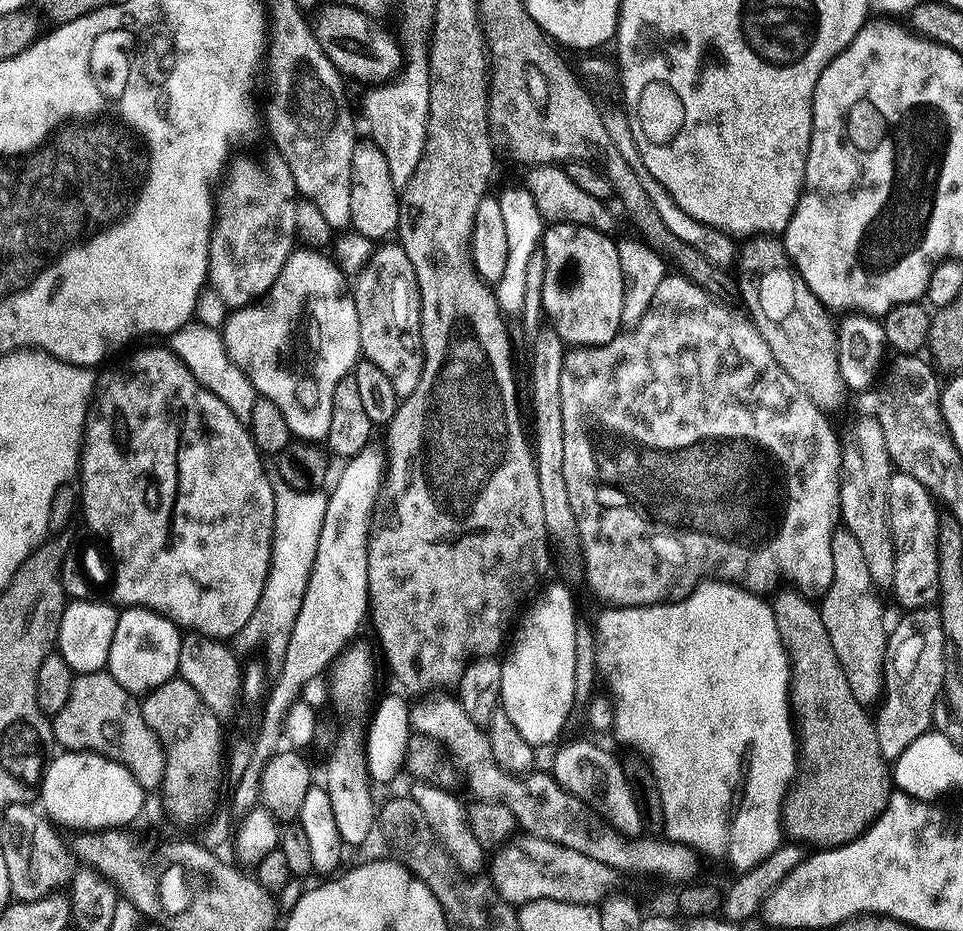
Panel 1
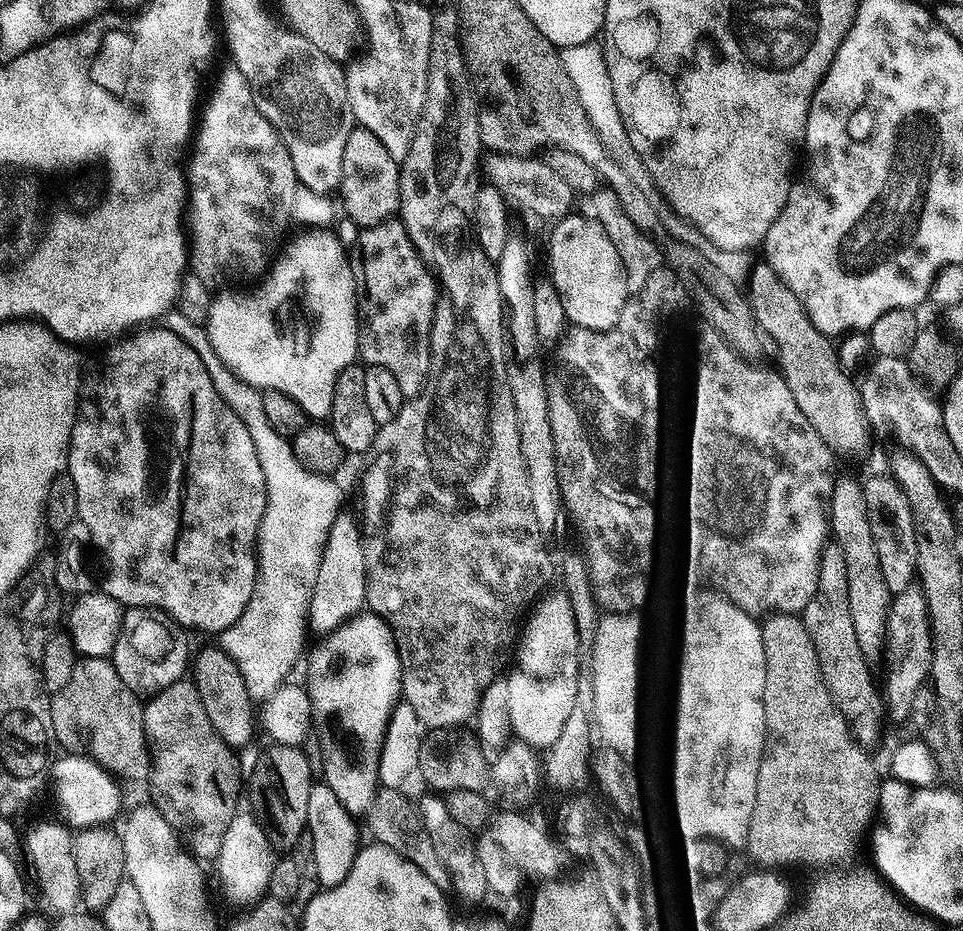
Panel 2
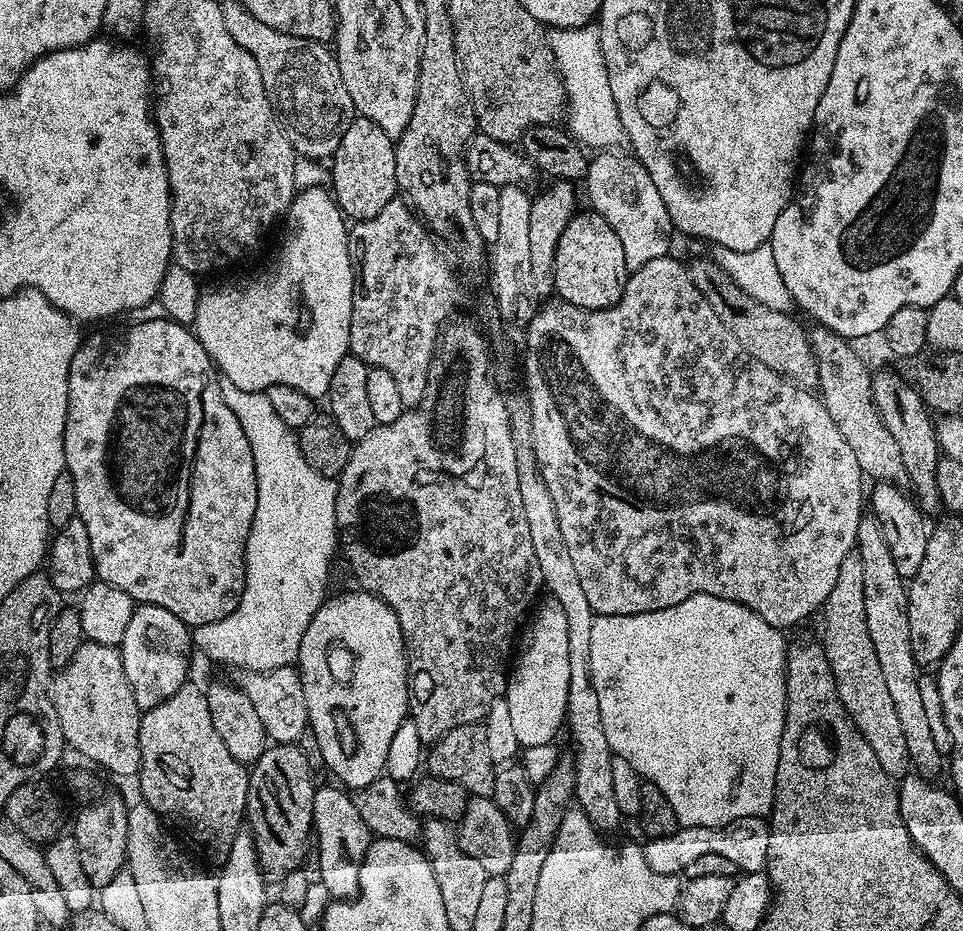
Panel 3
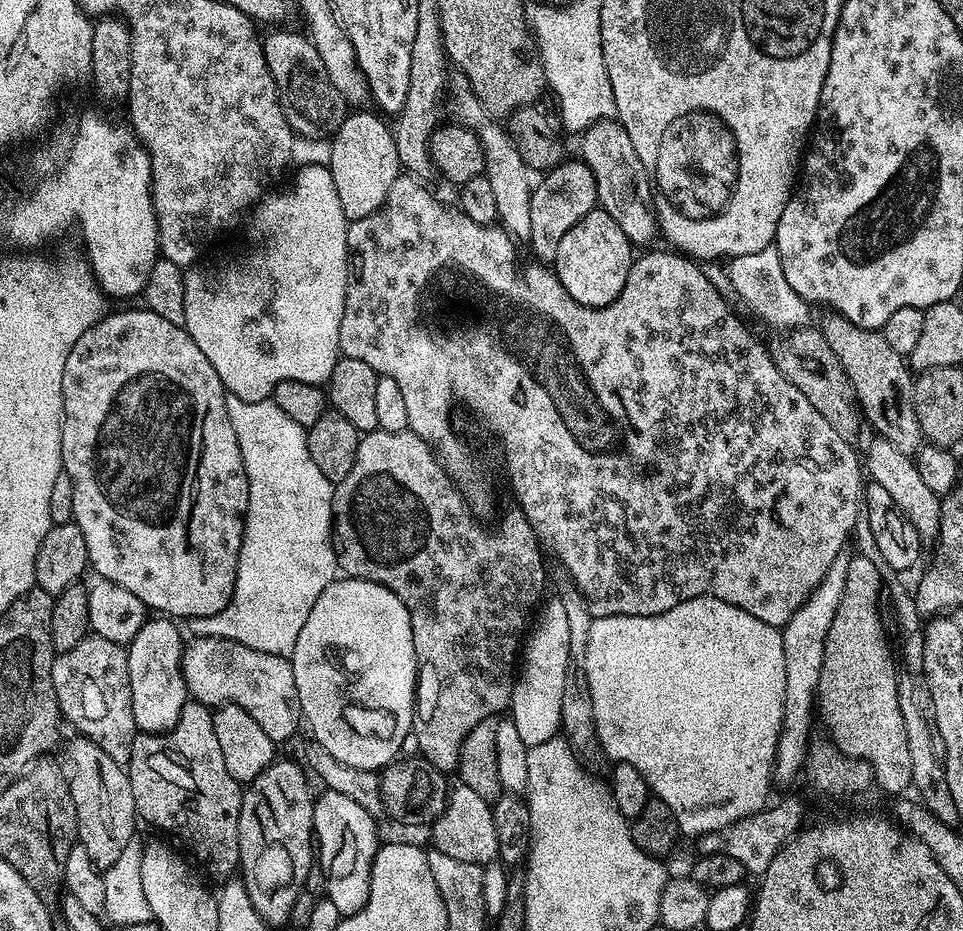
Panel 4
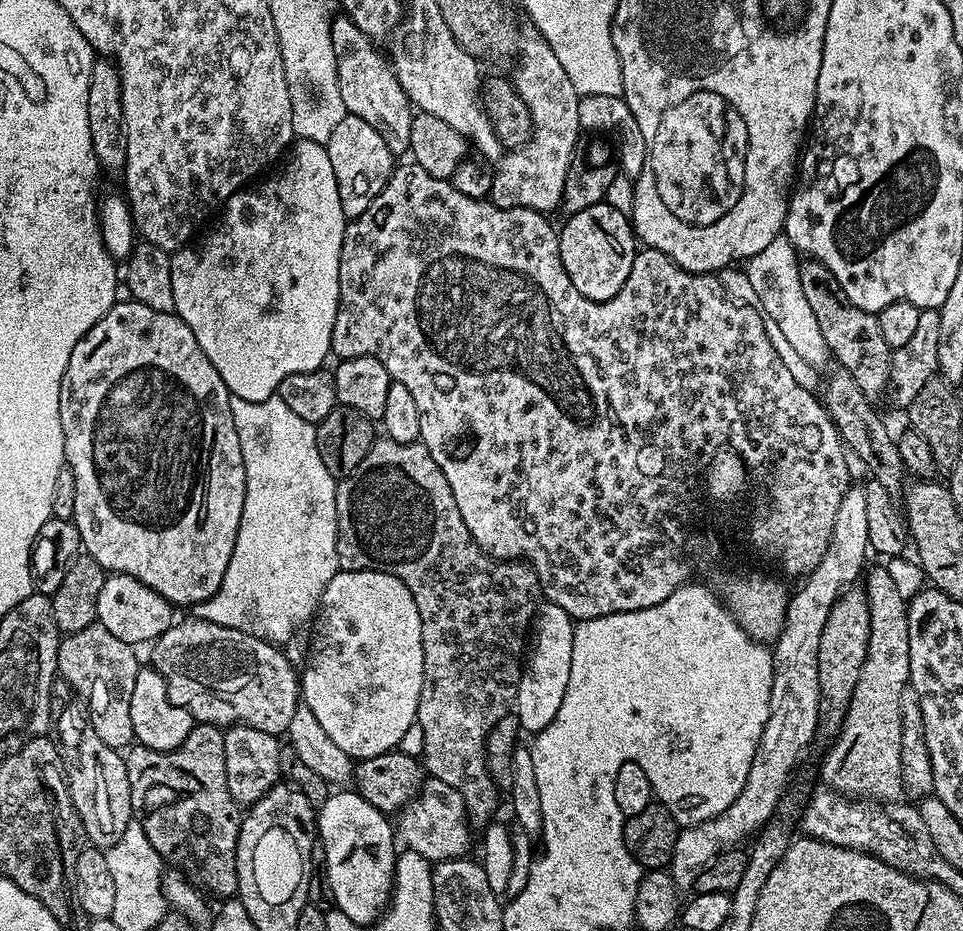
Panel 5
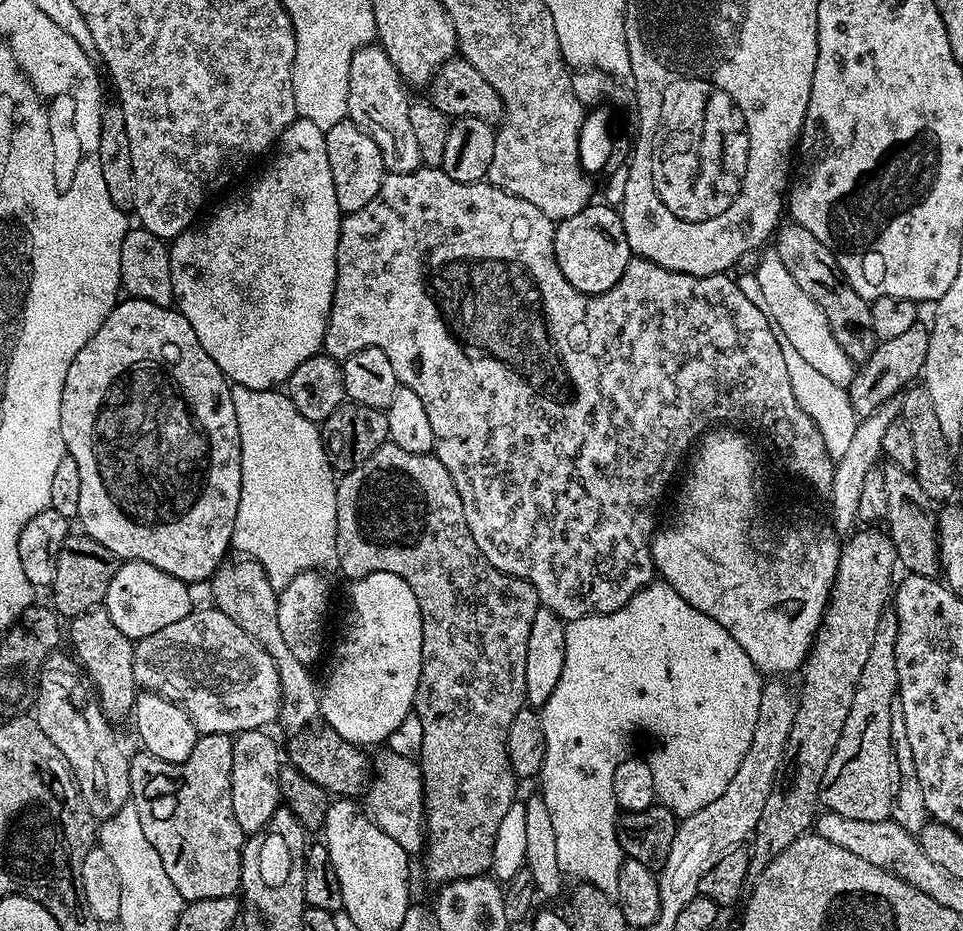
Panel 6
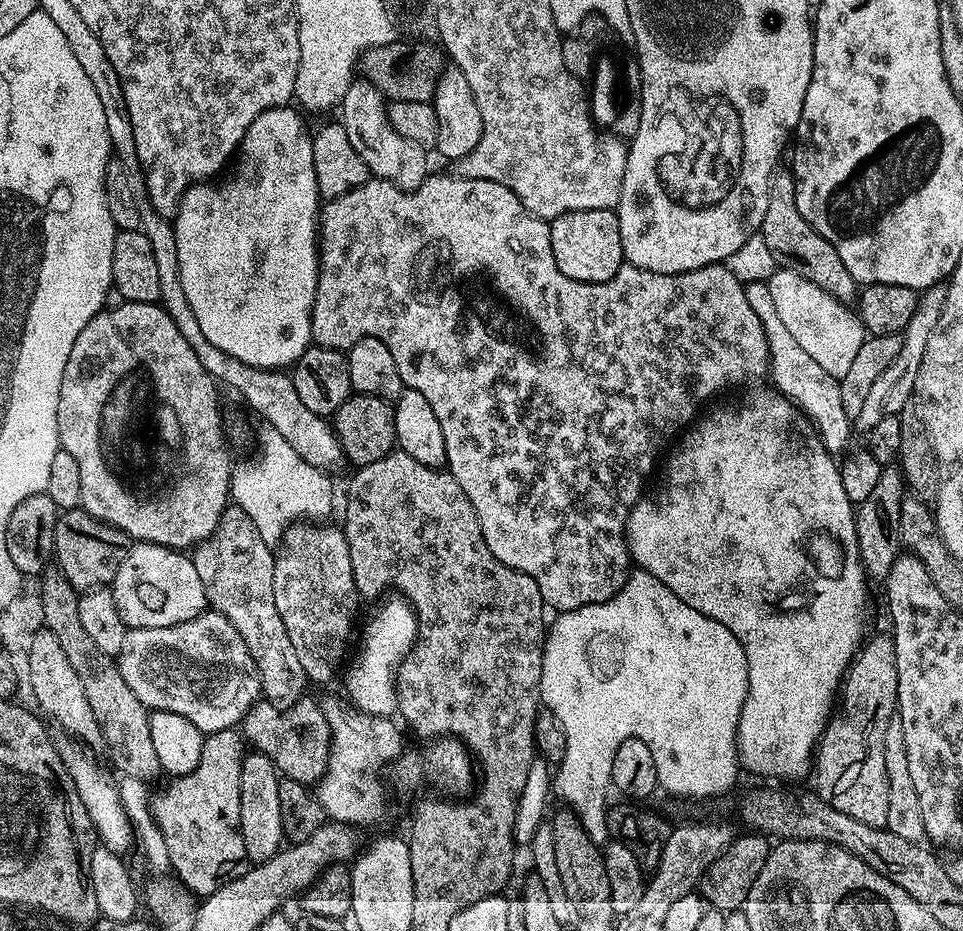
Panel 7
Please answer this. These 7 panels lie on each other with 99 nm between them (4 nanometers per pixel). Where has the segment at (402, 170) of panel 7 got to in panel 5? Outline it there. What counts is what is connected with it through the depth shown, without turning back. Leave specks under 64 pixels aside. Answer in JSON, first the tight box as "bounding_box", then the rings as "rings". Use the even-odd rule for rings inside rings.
{"bounding_box":[332,14,414,157],"rings":[[[343,14],[337,15],[332,21],[332,40],[337,56],[337,84],[347,115],[370,122],[370,126],[382,134],[386,146],[390,146],[393,157],[405,155],[410,146],[410,122],[414,109],[389,61],[376,50],[374,41],[362,34],[362,30],[358,30],[358,26],[354,26],[354,22]]]}

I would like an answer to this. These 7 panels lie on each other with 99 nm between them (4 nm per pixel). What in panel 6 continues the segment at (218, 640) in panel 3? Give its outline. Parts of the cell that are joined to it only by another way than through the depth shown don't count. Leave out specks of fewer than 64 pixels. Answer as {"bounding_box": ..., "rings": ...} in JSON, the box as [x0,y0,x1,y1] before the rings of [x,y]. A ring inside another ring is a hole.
{"bounding_box":[231,386,338,590],"rings":[[[239,386],[232,388],[232,401],[234,402],[234,414],[238,418],[238,434],[240,435],[240,461],[242,462],[242,490],[240,491],[240,501],[238,502],[238,518],[234,522],[232,531],[231,547],[236,548],[249,561],[256,561],[264,568],[269,581],[276,590],[284,588],[298,574],[323,569],[323,564],[330,561],[336,554],[336,486],[338,483],[337,473],[334,465],[325,451],[325,444],[322,439],[322,432],[313,421],[307,420],[301,412],[296,409],[294,402],[283,391],[263,388],[254,390],[253,388],[242,388]]]}

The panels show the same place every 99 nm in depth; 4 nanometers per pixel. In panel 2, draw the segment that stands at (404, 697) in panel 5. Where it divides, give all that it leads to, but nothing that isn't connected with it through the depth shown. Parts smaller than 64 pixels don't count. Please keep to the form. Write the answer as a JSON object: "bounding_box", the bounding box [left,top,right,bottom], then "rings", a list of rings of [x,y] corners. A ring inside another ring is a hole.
{"bounding_box":[306,614,401,818],"rings":[[[357,614],[323,637],[320,649],[308,660],[306,687],[312,700],[312,722],[320,731],[320,744],[324,748],[340,748],[340,760],[328,756],[324,760],[323,779],[334,790],[335,797],[353,818],[363,817],[374,802],[380,784],[379,756],[384,731],[392,708],[401,699],[400,659],[388,625],[380,616]]]}

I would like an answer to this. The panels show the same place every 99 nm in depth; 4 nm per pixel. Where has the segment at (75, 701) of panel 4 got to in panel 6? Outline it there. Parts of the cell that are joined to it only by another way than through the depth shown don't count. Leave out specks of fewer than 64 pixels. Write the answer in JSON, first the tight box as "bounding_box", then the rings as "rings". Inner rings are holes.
{"bounding_box":[70,606,138,722],"rings":[[[103,606],[88,609],[85,613],[72,618],[70,626],[72,626],[72,640],[76,643],[75,659],[79,661],[81,669],[87,675],[89,672],[100,690],[98,703],[101,712],[113,722],[119,722],[126,715],[129,717],[136,707],[138,695],[132,657],[133,641],[128,640],[126,634],[118,630],[118,626],[114,626],[110,614]]]}

